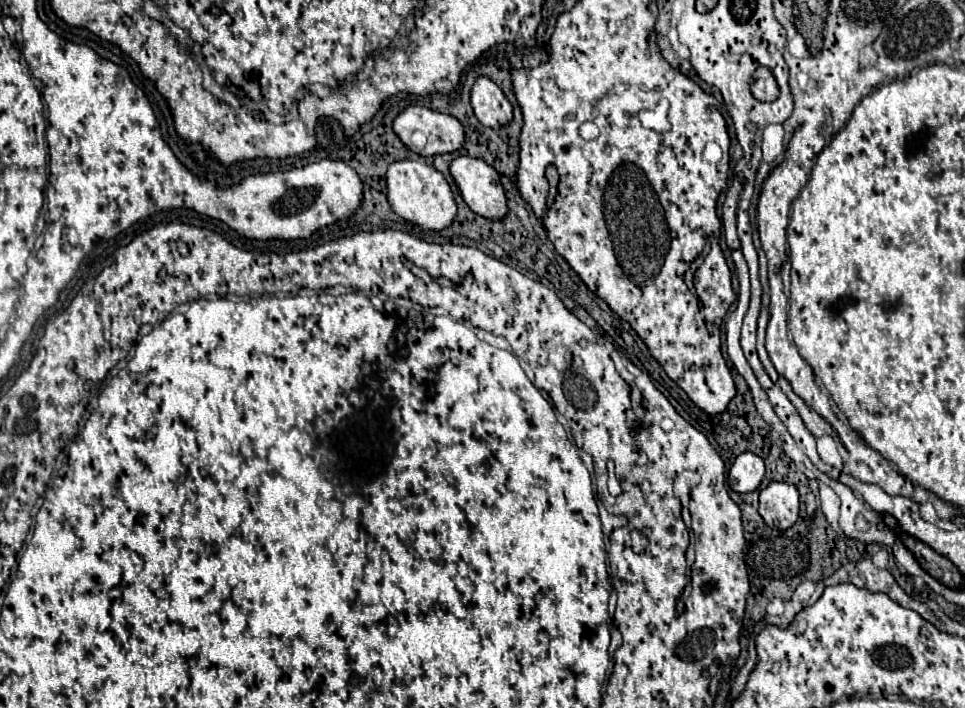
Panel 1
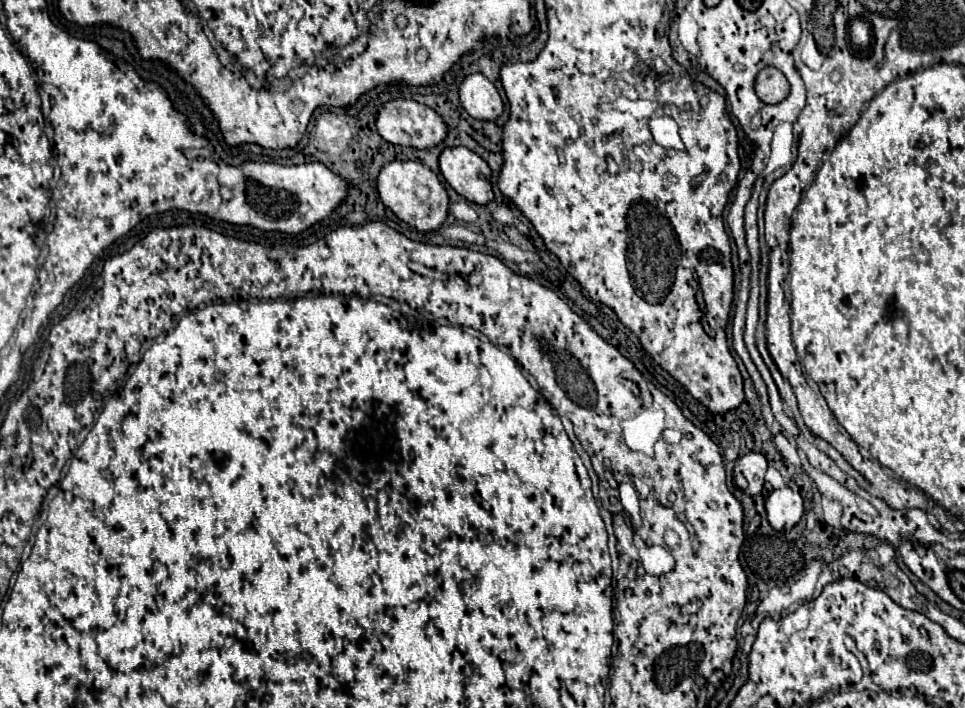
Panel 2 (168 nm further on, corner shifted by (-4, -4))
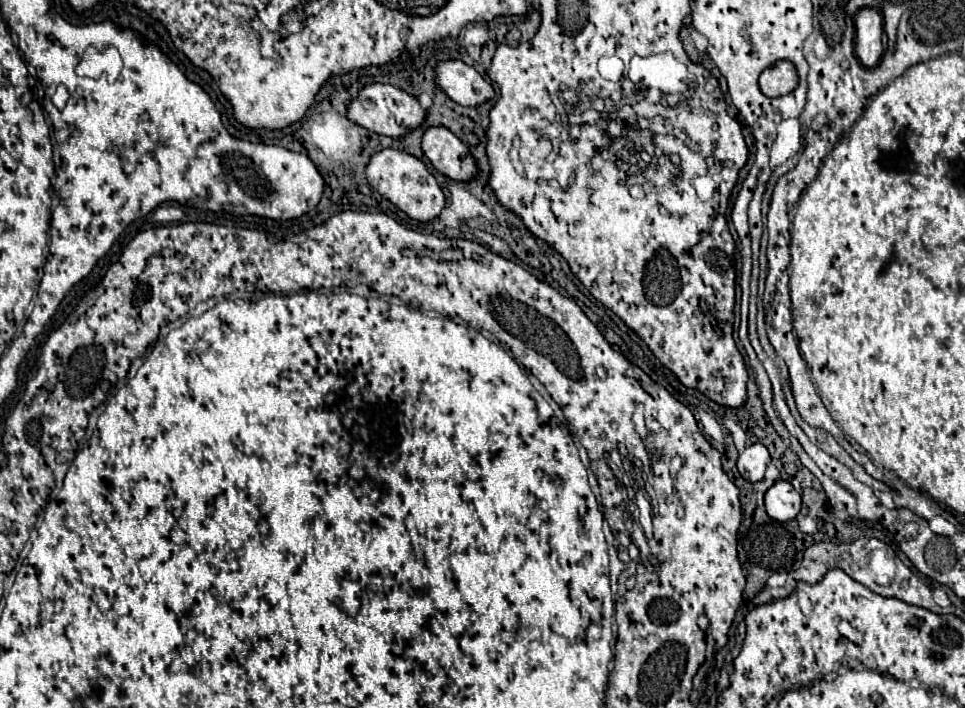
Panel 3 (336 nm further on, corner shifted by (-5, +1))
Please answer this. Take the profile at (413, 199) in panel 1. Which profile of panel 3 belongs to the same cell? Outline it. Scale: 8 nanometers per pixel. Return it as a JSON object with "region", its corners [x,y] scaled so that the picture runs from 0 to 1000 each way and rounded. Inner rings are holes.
{"region":[[[403,208],[403,210],[397,210],[389,219],[384,219],[384,225],[378,236],[378,247],[380,247],[382,261],[389,270],[393,270],[399,281],[403,281],[416,298],[420,298],[426,309],[447,312],[461,292],[461,275],[459,275],[453,253],[445,244],[445,239],[440,236],[438,227],[434,227],[432,222],[428,222],[420,213]]]}

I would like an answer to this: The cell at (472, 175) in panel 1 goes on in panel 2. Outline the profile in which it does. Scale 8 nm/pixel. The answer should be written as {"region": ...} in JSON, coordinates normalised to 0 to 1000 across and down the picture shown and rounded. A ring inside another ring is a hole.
{"region":[[[475,206],[456,218],[456,243],[462,257],[485,285],[504,291],[512,282],[508,234],[489,212]]]}

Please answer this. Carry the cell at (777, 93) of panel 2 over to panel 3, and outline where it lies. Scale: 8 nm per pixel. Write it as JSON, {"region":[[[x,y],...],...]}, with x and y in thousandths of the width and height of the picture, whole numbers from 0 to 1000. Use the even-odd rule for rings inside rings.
{"region":[[[805,86],[795,95],[787,109],[787,123],[795,137],[809,137],[820,131],[828,117],[826,97],[820,86]]]}

